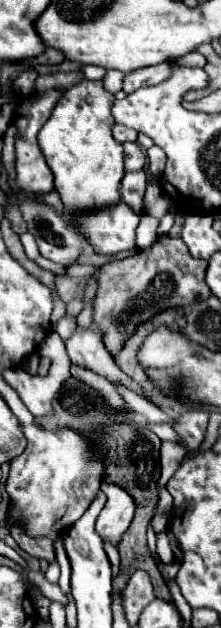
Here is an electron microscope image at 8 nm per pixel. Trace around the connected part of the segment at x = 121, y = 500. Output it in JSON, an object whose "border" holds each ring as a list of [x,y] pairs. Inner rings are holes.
{"border":[[[102,484],[102,490],[108,496],[108,502],[96,520],[96,532],[104,542],[118,546],[122,534],[128,530],[134,518],[136,504],[120,486]]]}

